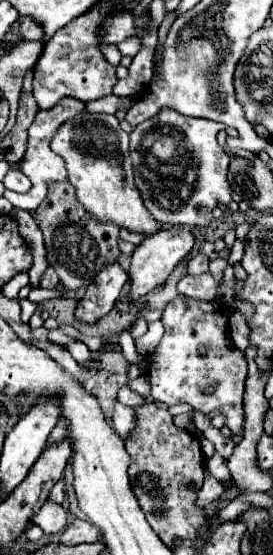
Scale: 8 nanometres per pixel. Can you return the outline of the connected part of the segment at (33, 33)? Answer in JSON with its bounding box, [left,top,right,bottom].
[21,18,43,40]

